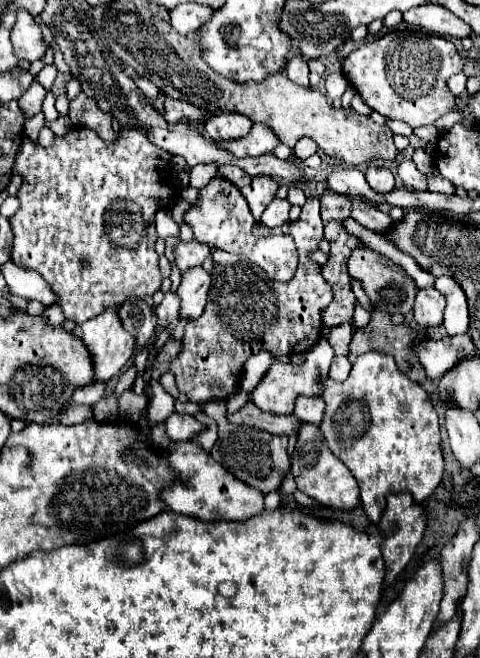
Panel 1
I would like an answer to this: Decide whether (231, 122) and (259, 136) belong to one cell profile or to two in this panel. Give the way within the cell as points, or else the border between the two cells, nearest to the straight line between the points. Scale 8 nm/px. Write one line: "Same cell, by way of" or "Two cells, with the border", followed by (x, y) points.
Two cells, with the border (227, 142), (237, 141), (238, 139), (247, 136), (247, 134), (249, 134), (249, 132), (251, 131), (251, 128), (253, 127), (254, 123)

